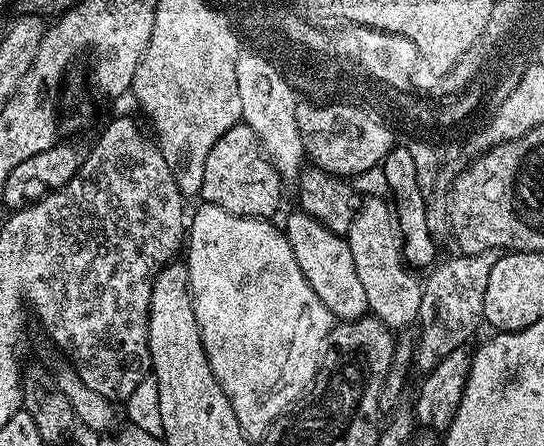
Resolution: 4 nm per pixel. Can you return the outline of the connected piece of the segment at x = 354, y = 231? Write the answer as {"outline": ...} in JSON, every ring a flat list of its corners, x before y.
{"outline":[[365,197,357,206,357,214,349,228,347,240,351,247,351,256,355,258,355,272,359,274,363,292,367,295,369,313,394,331,412,326,420,315,422,282,413,278,414,270,405,262,401,227,394,206,385,197]]}

